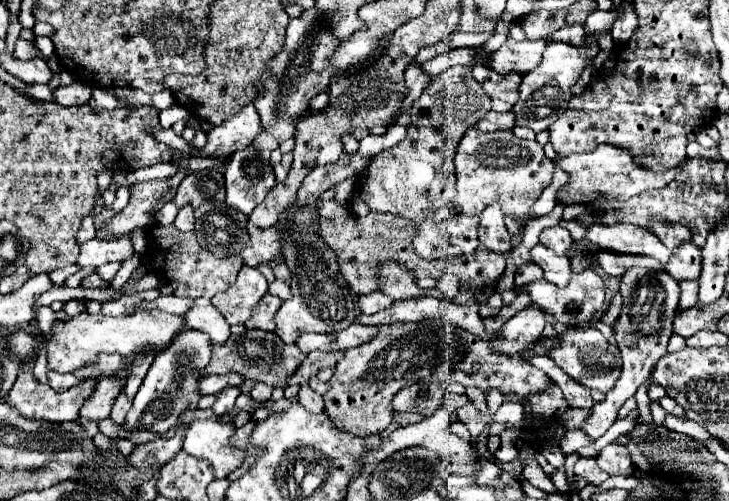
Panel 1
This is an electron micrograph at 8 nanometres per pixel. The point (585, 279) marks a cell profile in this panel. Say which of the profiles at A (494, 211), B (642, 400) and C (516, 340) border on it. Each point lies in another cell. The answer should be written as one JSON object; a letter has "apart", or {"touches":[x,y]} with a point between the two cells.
{"A":"apart","B":"apart","C":{"touches":[539,306]}}

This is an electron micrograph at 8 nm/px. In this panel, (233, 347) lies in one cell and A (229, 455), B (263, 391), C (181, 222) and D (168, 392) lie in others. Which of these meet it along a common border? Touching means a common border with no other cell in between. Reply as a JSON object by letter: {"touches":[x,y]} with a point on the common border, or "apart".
{"A":"apart","B":{"touches":[264,383]},"C":"apart","D":{"touches":[207,363]}}

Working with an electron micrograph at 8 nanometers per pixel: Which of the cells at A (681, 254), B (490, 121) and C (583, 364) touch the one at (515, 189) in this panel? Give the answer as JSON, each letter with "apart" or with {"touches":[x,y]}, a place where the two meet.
{"A":"apart","B":{"touches":[490,131]},"C":"apart"}

